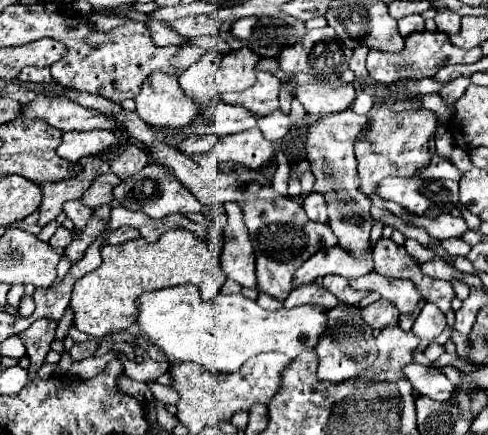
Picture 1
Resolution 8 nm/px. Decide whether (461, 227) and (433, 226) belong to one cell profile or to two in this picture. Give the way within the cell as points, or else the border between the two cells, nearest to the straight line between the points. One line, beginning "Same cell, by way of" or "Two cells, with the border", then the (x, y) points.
Same cell, by way of (447, 227)

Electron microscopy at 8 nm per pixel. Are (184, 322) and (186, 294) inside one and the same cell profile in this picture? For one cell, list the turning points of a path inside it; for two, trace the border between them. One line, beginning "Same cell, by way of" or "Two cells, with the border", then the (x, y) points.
Same cell, by way of (197, 309)

